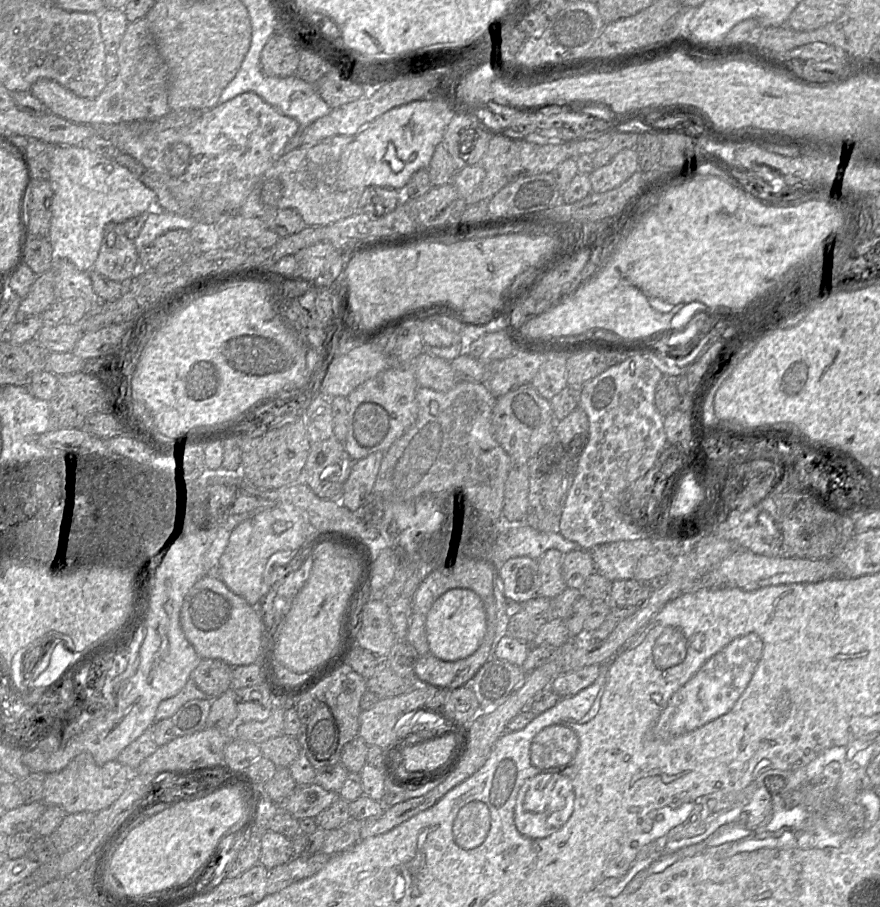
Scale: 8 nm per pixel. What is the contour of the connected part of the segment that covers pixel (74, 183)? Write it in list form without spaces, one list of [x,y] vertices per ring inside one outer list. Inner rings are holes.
[[[56,145],[50,178],[53,200],[48,240],[56,260],[66,260],[89,272],[98,257],[104,228],[108,223],[124,223],[147,212],[156,193],[140,177],[115,160],[100,156],[82,146]]]

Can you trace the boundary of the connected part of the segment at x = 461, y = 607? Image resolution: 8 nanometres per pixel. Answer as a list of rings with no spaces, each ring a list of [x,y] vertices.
[[[454,588],[441,595],[428,611],[424,639],[433,656],[443,661],[456,661],[478,649],[486,630],[487,615],[479,595],[467,588]]]

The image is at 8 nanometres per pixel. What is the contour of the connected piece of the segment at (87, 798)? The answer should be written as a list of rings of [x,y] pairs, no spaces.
[[[82,752],[61,771],[46,774],[42,802],[47,806],[58,806],[67,814],[98,813],[109,807],[122,795],[131,775],[132,772],[118,760],[99,765],[89,752]]]

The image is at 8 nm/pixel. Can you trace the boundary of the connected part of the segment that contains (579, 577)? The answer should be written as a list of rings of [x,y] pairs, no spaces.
[[[577,548],[564,554],[562,575],[569,588],[581,588],[587,577],[595,572],[590,551]]]

